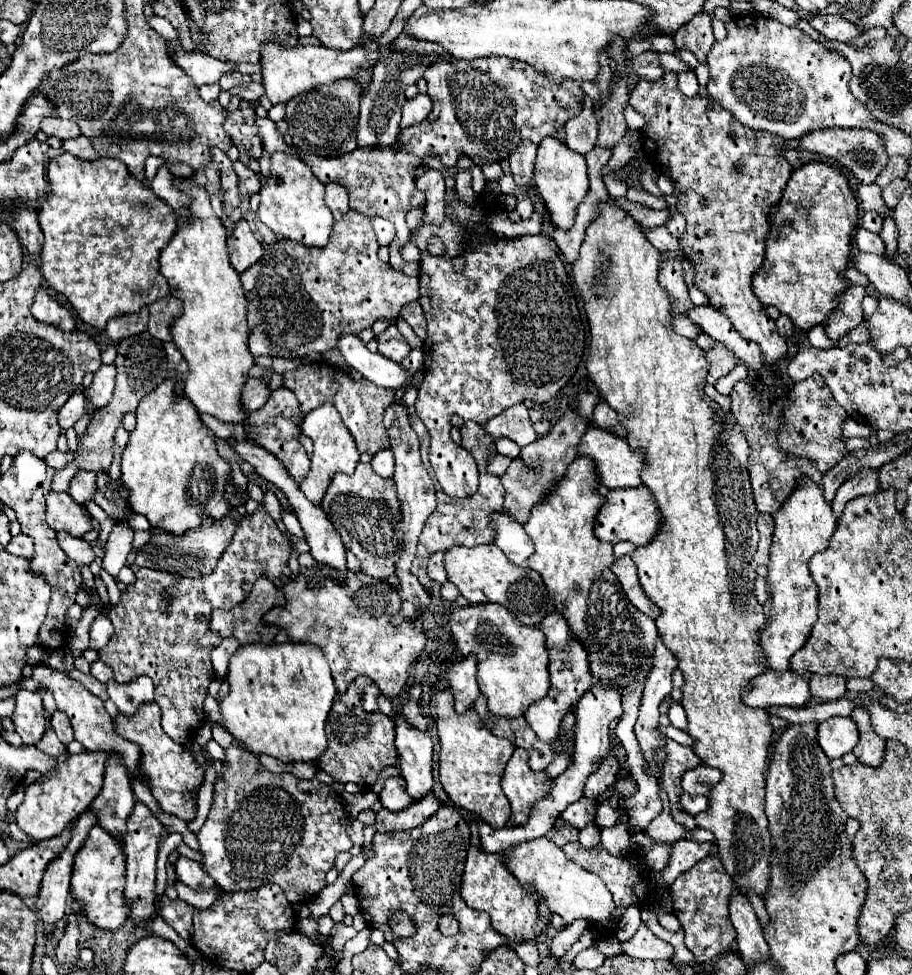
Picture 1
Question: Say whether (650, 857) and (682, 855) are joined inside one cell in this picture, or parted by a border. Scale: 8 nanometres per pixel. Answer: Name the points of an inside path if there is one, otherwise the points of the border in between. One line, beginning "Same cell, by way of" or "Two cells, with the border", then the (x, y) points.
Two cells, with the border (662, 873), (662, 871), (666, 869), (667, 864), (669, 863), (671, 846)

